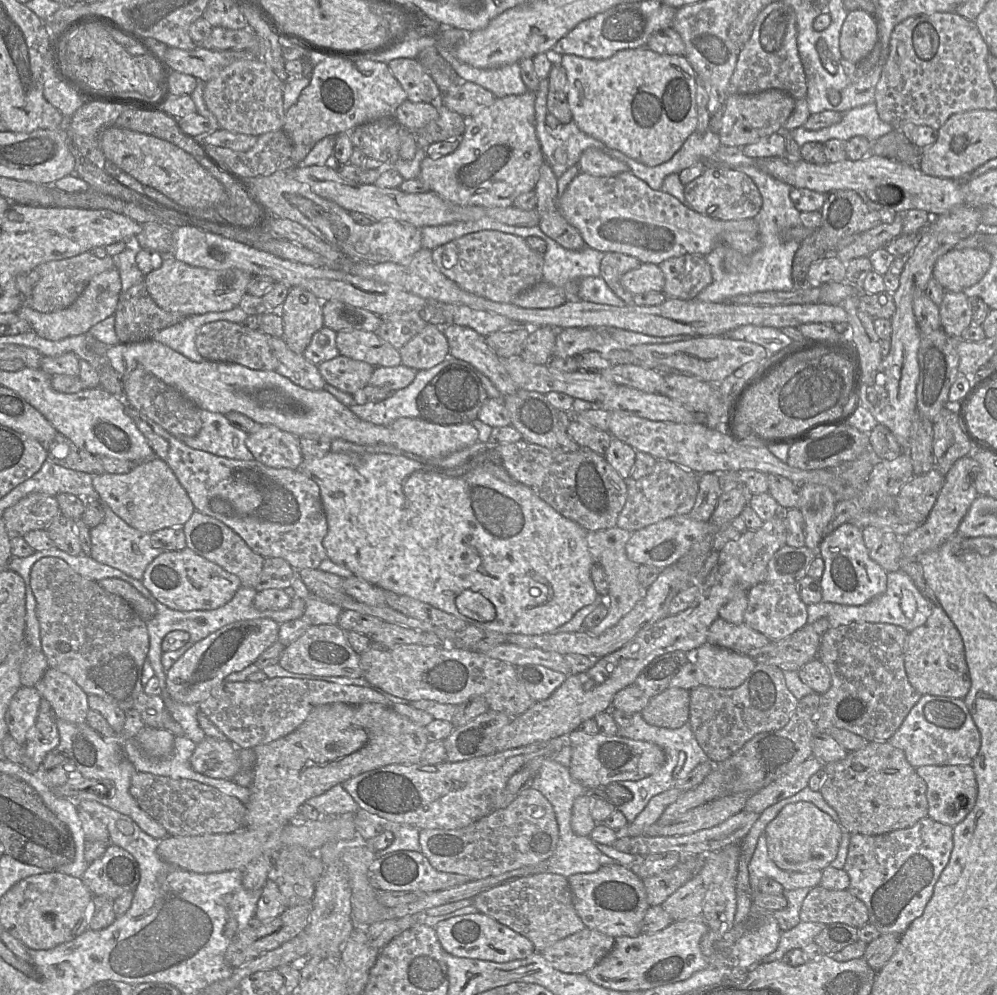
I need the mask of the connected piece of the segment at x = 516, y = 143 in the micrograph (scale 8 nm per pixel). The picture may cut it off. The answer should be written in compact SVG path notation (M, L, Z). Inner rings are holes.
M530 90L521 95L508 95L502 98L496 98L495 102L490 106L479 110L471 118L466 118L466 129L460 139L459 147L454 152L446 156L438 158L427 156L424 158L421 162L421 170L417 179L428 185L430 191L435 192L442 198L461 206L509 207L514 204L515 199L519 195L529 191L534 191L540 176L540 168L545 163L545 158L541 151L541 146L535 129L535 98L535 92Z

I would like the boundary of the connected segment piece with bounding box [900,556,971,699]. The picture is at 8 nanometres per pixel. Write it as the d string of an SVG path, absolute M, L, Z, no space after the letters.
M902 556L900 568L912 579L921 594L934 605L927 621L910 631L907 637L904 666L908 681L921 695L964 699L970 690L971 679L962 637L927 584L922 566L917 559Z

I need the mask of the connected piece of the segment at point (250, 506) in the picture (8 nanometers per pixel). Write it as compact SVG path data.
M126 403L125 412L145 436L155 456L165 461L172 469L188 493L195 510L216 518L230 527L255 553L265 559L282 558L296 571L304 568L317 569L321 562L328 557L323 545L323 540L328 532L328 522L320 487L313 479L298 469L274 468L255 459L237 460L193 449Z

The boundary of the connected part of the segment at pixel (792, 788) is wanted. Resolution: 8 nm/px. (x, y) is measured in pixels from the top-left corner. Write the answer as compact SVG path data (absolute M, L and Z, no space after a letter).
M812 756L748 798L744 810L761 814L766 808L789 798L809 785L810 778L824 768L823 762Z

